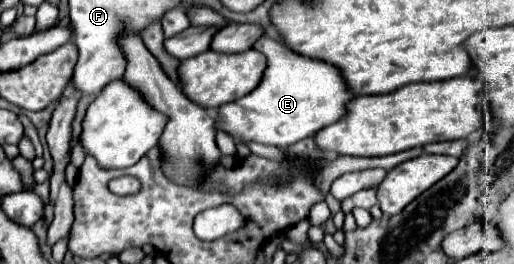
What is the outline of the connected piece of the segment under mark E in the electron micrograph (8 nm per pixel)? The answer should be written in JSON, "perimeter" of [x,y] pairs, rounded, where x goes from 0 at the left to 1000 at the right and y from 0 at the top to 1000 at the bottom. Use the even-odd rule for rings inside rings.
{"perimeter":[[[512,129],[492,167],[492,189],[508,197],[519,220],[512,295],[481,364],[422,409],[418,492],[434,492],[469,545],[504,538],[558,561],[656,462],[671,432],[671,394],[687,364],[679,356],[656,258],[621,227],[578,212],[551,167],[527,152],[519,129]]]}

